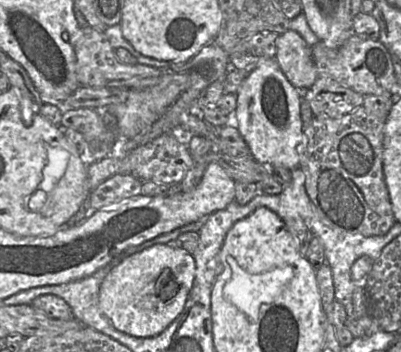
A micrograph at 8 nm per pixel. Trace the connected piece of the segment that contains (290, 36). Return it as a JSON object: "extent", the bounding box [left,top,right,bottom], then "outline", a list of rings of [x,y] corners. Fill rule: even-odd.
{"extent":[275,29,319,90],"outline":[[[291,29],[278,36],[276,46],[275,60],[288,81],[298,90],[309,89],[319,76],[311,47]]]}

